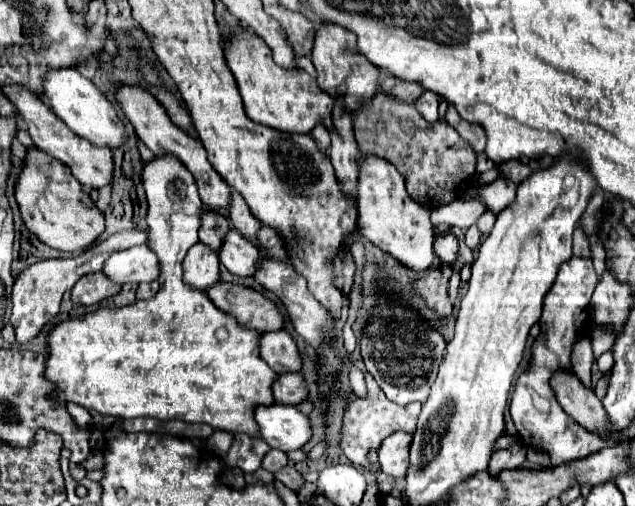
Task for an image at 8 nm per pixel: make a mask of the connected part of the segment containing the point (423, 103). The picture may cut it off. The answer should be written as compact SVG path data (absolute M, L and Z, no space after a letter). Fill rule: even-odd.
M424 92L418 100L416 100L416 108L420 110L420 114L428 120L428 122L436 122L440 118L438 114L438 104L440 104L440 98L436 94L430 94L430 92Z

